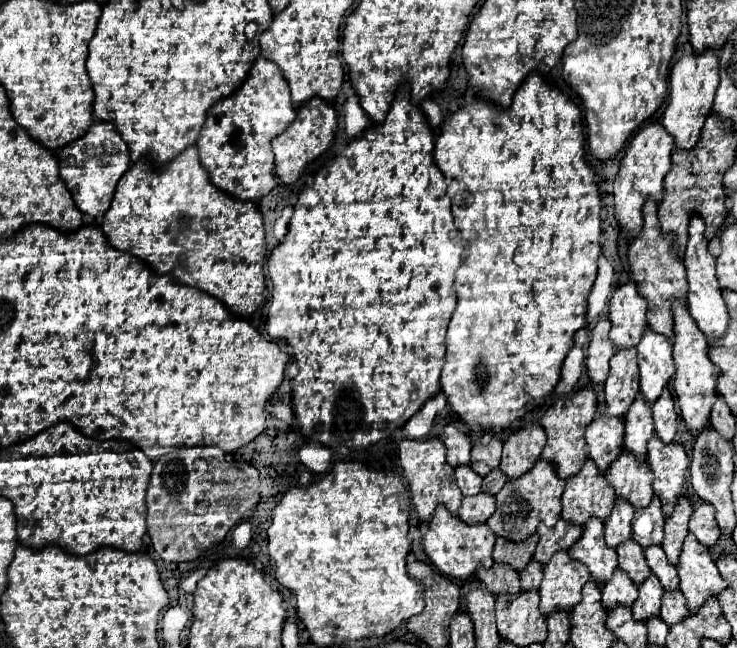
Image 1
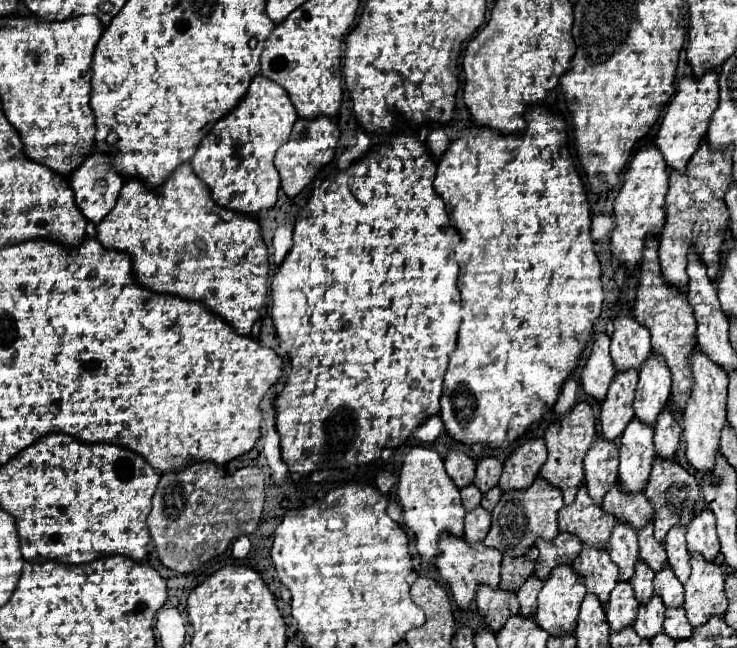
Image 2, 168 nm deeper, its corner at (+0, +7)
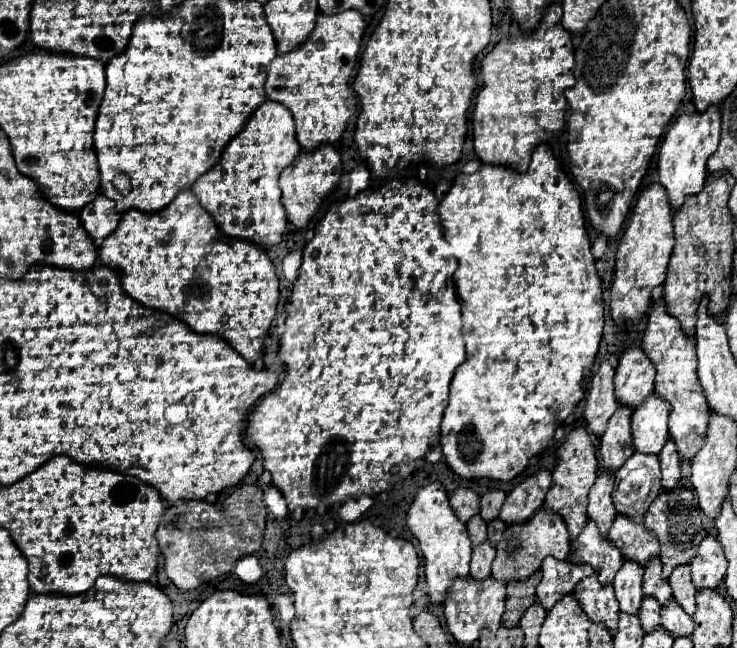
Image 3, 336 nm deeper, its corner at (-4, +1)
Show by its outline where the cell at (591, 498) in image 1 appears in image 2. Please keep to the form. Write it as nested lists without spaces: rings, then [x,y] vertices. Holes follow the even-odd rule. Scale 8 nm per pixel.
[[[586,485],[578,489],[576,499],[570,505],[564,505],[558,511],[560,531],[574,533],[584,543],[590,543],[594,547],[608,547],[608,537],[614,523],[614,515],[602,511],[602,507],[590,499]]]

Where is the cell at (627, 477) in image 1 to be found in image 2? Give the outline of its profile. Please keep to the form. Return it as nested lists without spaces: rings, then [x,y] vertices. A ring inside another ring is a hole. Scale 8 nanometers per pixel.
[[[618,481],[604,495],[602,509],[612,513],[616,519],[634,525],[636,529],[644,527],[654,517],[654,507],[652,507],[650,499],[646,499],[644,491],[640,491],[640,493],[626,493],[624,491],[622,493],[622,487]]]

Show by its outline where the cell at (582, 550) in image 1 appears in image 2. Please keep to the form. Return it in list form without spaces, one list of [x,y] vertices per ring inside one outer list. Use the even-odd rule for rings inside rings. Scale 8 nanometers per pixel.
[[[584,543],[572,567],[586,579],[584,583],[588,591],[594,593],[602,603],[606,603],[610,591],[618,583],[618,567],[612,563],[608,551],[602,551],[598,547],[586,547]]]

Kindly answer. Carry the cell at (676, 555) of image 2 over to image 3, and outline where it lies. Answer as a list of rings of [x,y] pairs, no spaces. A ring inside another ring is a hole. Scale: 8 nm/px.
[[[682,565],[682,567],[676,567],[668,579],[670,587],[672,587],[672,595],[674,595],[674,601],[678,601],[678,605],[682,605],[684,613],[686,615],[694,615],[694,609],[696,609],[696,603],[694,603],[694,597],[696,597],[696,589],[692,585],[692,579],[690,579],[690,567],[688,565]]]

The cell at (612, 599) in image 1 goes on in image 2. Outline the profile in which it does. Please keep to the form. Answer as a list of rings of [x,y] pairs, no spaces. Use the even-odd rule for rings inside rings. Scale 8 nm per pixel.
[[[618,581],[606,603],[606,619],[612,631],[620,631],[626,625],[632,625],[638,611],[638,599],[630,583]]]

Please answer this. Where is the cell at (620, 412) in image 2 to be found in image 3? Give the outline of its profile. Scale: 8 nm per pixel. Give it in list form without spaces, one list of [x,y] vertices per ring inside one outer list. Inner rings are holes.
[[[620,405],[618,411],[610,417],[608,429],[600,439],[600,457],[604,469],[612,469],[612,471],[620,469],[622,463],[630,459],[630,453],[634,453],[630,417],[632,417],[632,409],[624,405]]]

